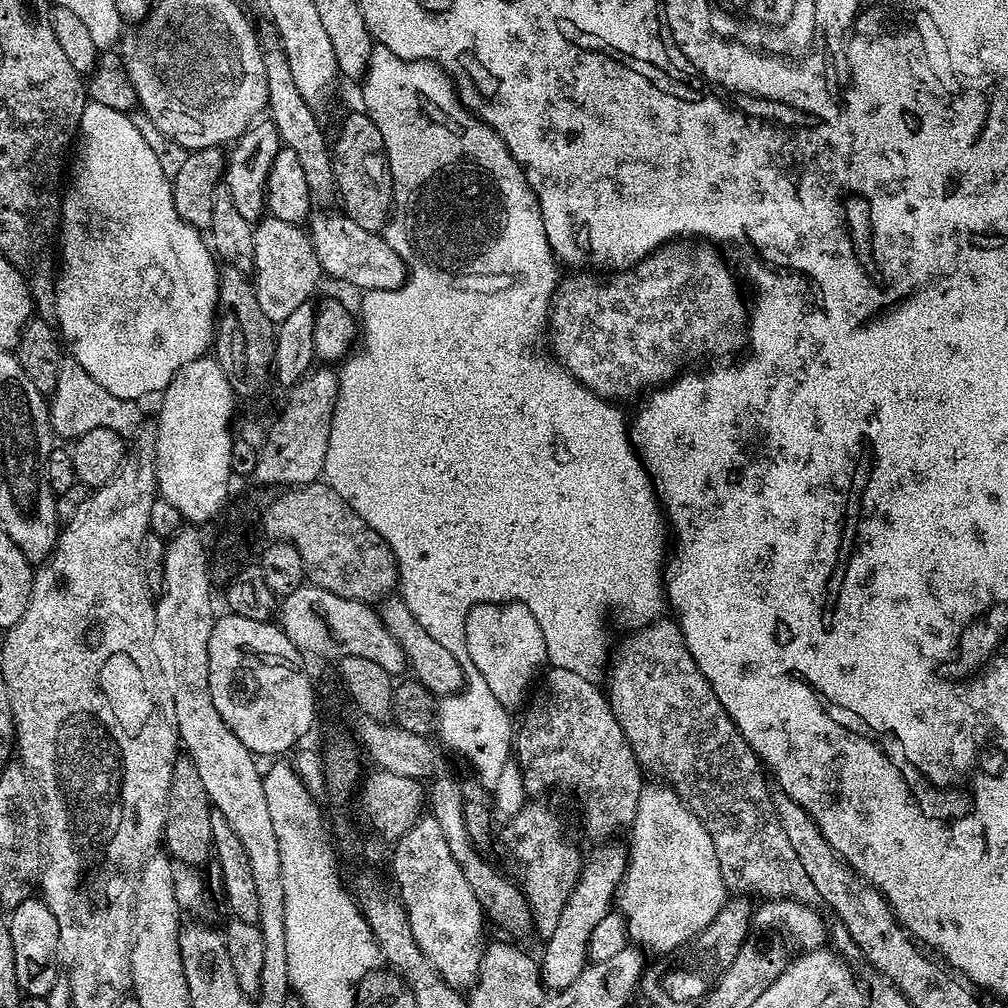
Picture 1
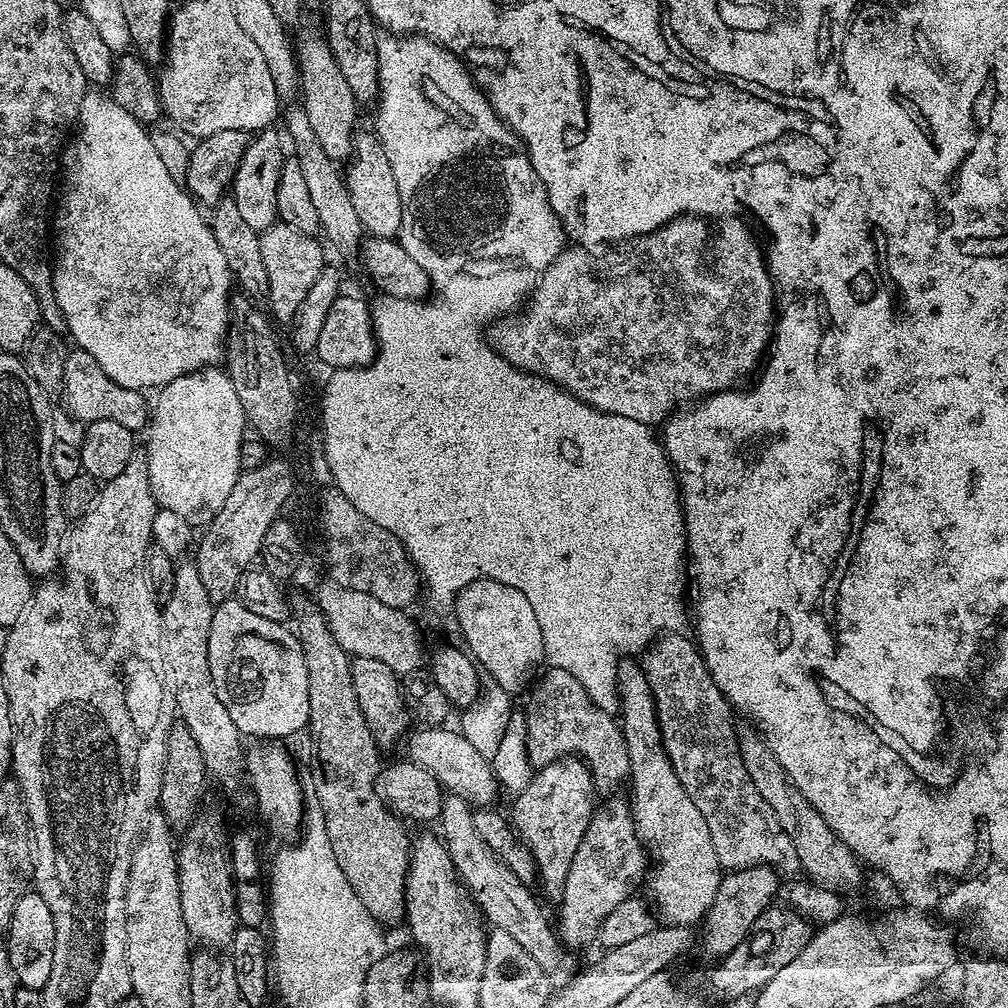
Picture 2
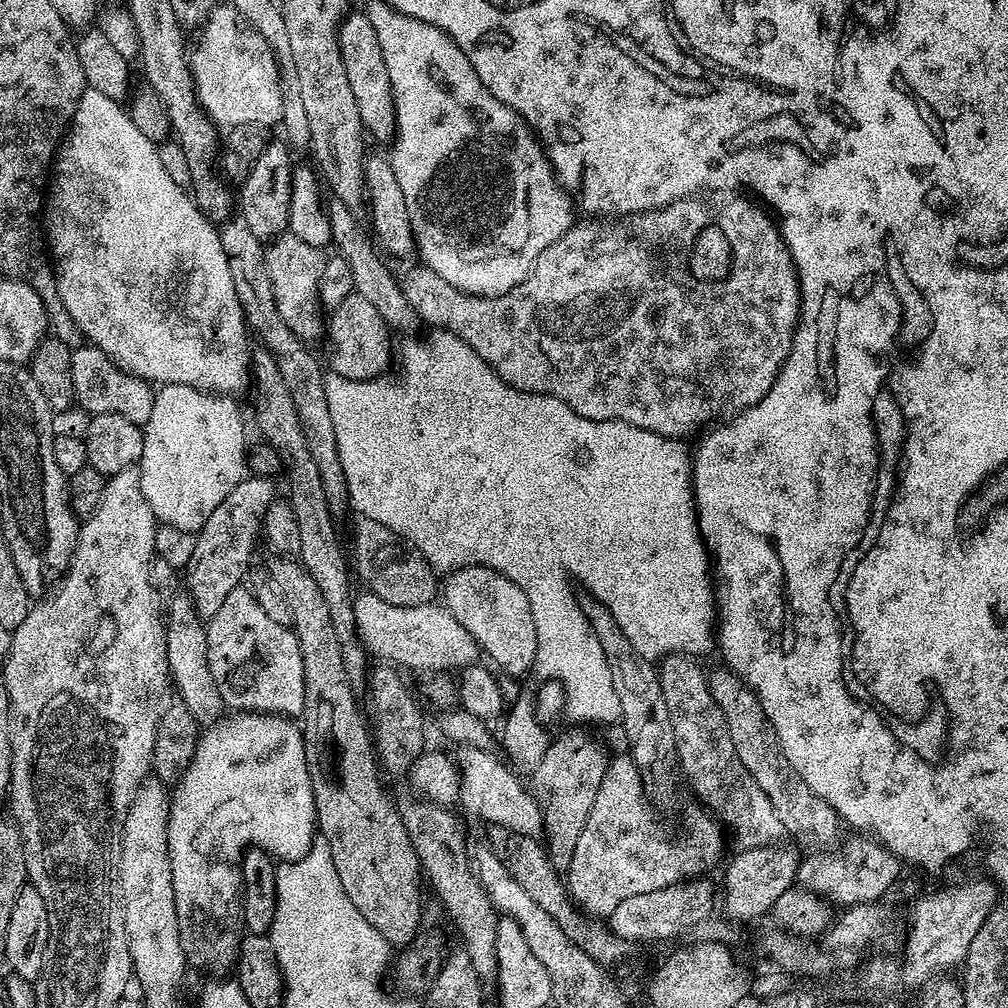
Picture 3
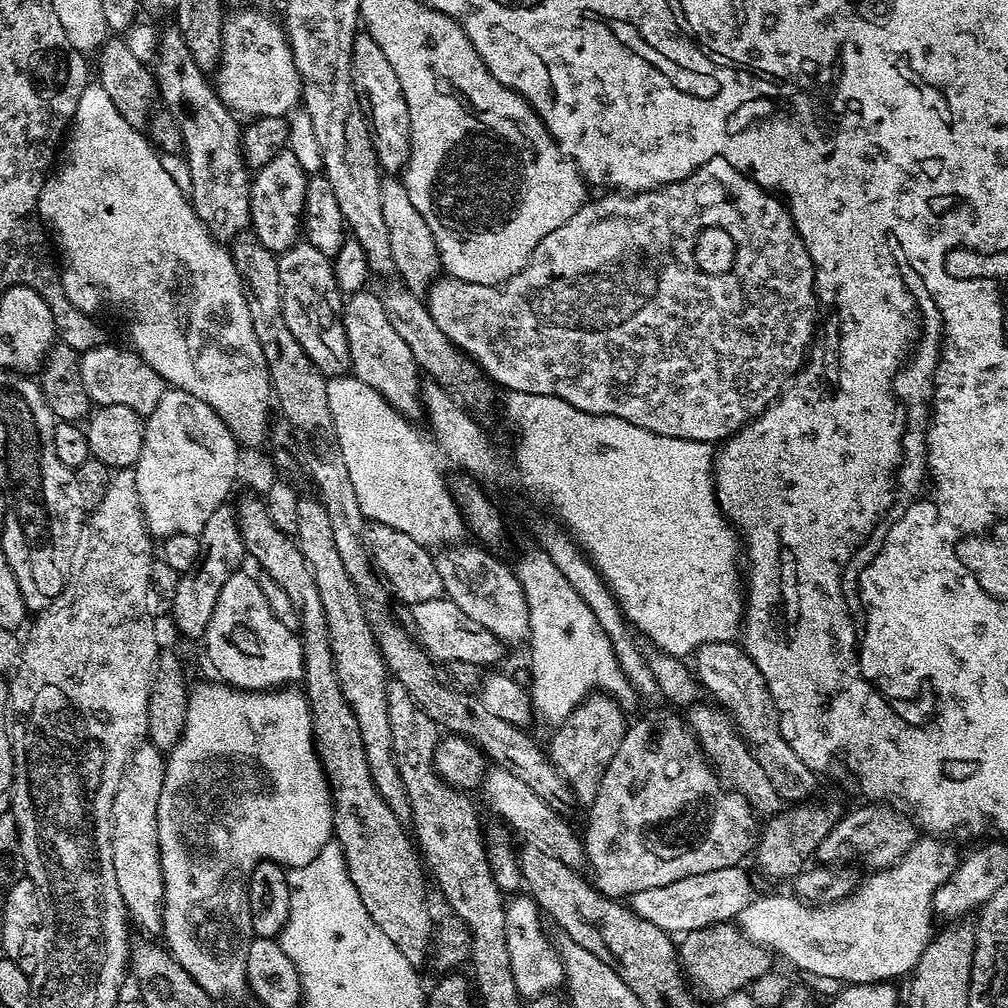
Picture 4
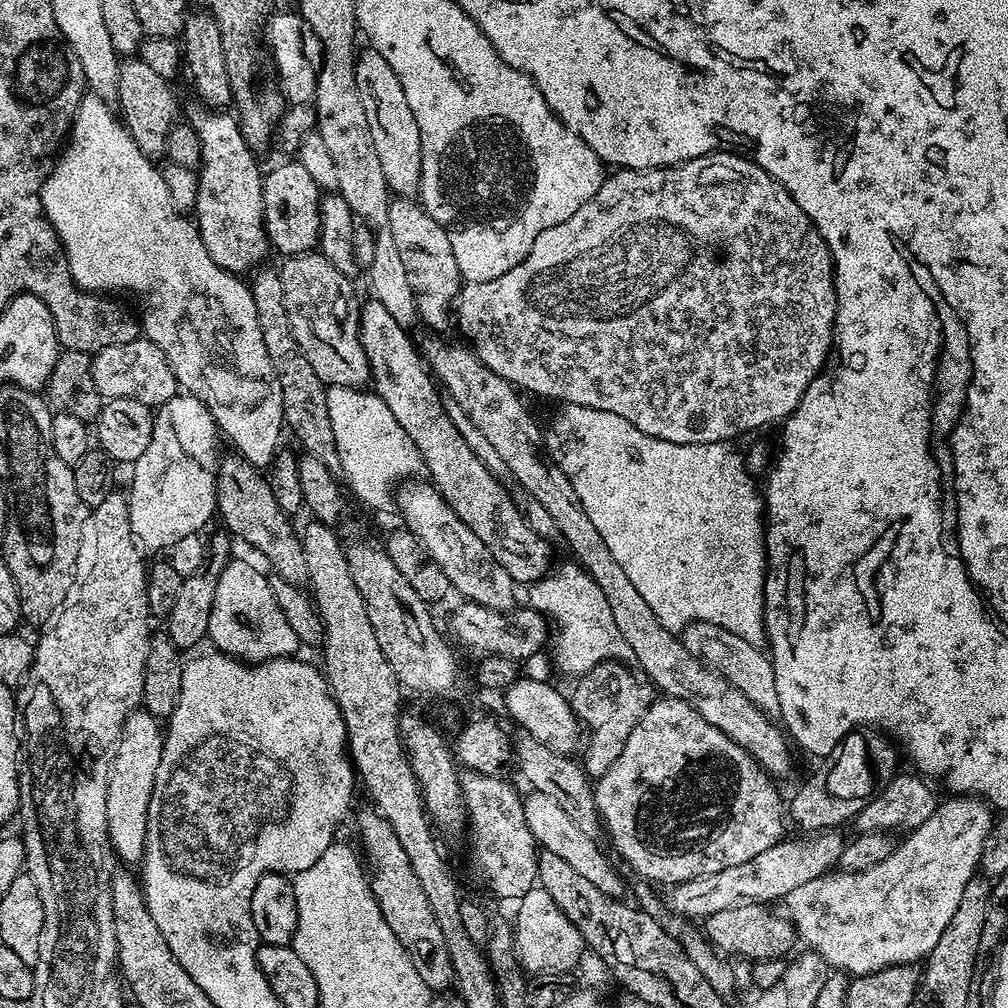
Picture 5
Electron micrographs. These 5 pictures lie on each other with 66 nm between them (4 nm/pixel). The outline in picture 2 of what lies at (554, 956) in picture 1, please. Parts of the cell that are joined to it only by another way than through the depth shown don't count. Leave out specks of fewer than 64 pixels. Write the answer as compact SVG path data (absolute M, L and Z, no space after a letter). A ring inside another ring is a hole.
M627 799L624 800L608 800L604 805L597 807L593 811L592 817L590 818L590 826L586 826L586 834L582 834L582 842L578 842L578 850L574 853L574 862L570 862L570 874L566 874L566 882L564 883L563 892L559 893L558 900L560 900L560 924L558 920L558 935L561 944L569 950L577 950L583 944L588 944L597 939L602 922L606 918L606 914L610 914L610 910L614 910L614 906L618 906L623 900L629 899L633 895L632 892L636 887L643 885L646 880L646 873L650 868L650 857L640 842L640 837L636 834L636 824L632 820L632 810Z

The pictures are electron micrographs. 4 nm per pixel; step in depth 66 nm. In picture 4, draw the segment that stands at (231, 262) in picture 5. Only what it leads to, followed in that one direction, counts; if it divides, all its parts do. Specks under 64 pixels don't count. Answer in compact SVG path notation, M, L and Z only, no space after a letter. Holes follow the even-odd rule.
M168 26L164 33L159 33L158 48L159 52L154 61L156 90L163 107L180 123L184 139L182 152L190 166L190 178L192 179L190 193L192 208L217 240L231 242L245 235L252 222L250 218L250 169L242 151L242 124L239 124L241 121L216 95L215 87L198 66L198 62L194 62L182 34L176 27Z

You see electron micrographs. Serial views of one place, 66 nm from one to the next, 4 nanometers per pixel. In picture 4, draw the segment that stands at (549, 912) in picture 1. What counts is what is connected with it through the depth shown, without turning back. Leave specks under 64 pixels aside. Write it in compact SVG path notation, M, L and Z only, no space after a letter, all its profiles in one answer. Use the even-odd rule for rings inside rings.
M592 694L587 699L581 701L576 709L566 718L564 724L561 724L558 730L553 731L552 741L546 744L546 751L557 772L563 776L569 788L572 789L572 795L575 803L583 806L591 806L594 798L598 794L598 786L602 782L602 774L606 766L610 766L610 758L618 754L618 746L622 742L626 731L624 724L624 712L615 704L617 702L611 695Z

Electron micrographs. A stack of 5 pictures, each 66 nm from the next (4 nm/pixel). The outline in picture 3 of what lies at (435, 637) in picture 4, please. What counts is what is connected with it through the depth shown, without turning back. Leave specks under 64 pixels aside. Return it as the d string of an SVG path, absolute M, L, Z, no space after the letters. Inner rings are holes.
M371 590L357 595L352 601L356 636L365 653L377 656L377 661L387 662L401 669L413 668L416 674L428 671L463 670L477 659L476 639L450 614L443 603L433 602L422 606L394 606L378 598Z

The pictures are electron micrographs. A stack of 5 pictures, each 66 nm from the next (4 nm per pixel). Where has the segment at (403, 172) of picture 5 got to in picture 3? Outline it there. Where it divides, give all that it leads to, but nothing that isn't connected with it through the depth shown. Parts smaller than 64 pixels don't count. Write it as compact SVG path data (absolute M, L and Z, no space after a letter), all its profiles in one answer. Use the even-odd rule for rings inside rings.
M349 11L340 23L338 46L342 50L342 66L346 66L346 79L354 90L354 102L358 102L358 114L364 123L365 133L376 140L391 141L396 134L394 94L390 86L390 74L386 70L386 58L382 58L382 46L378 43L378 30L374 30L367 11Z

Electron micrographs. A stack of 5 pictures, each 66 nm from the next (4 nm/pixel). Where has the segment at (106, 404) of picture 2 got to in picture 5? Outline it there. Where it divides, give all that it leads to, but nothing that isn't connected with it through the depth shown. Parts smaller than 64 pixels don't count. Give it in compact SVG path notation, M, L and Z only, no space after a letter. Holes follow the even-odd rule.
M146 338L106 346L106 350L92 356L94 386L98 386L101 396L108 400L134 398L149 406L165 404L178 394L176 375L162 350Z

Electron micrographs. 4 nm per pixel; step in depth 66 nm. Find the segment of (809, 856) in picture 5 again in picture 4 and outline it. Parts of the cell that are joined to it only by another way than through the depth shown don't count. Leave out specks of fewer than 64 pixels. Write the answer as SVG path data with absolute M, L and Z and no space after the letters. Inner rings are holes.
M737 866L726 870L710 870L710 874L690 874L690 878L678 878L678 882L670 882L670 886L650 886L646 890L638 890L630 897L631 911L669 934L683 934L709 928L712 924L735 921L739 912L745 910L754 899L752 880L742 869Z

